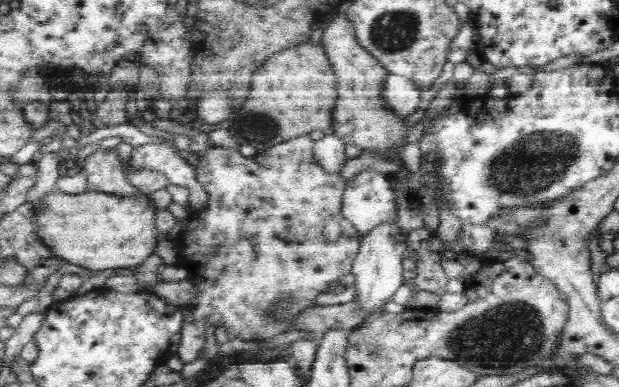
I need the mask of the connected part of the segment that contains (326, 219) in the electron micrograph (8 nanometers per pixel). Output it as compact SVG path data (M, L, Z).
M309 135L297 136L291 138L277 146L271 146L256 153L252 157L245 157L238 150L226 147L213 147L205 150L200 155L198 164L196 165L196 177L205 189L209 202L206 202L206 209L202 214L194 213L186 223L185 230L180 231L177 236L179 242L176 258L178 261L175 266L187 268L190 284L196 288L196 294L193 294L193 300L189 302L187 308L181 308L183 328L180 330L181 343L179 344L178 355L183 362L187 364L197 359L197 354L203 350L205 346L205 328L207 326L223 326L227 330L229 336L245 340L245 342L253 342L253 340L269 340L273 336L279 336L283 332L289 332L289 328L293 326L293 322L299 318L299 314L303 310L311 307L313 300L325 292L325 288L331 282L337 282L341 276L351 273L353 261L356 259L360 242L361 233L357 230L343 215L341 215L342 202L344 198L344 188L346 182L341 173L329 173L325 171L321 164L314 158L314 152L311 150L312 144Z

